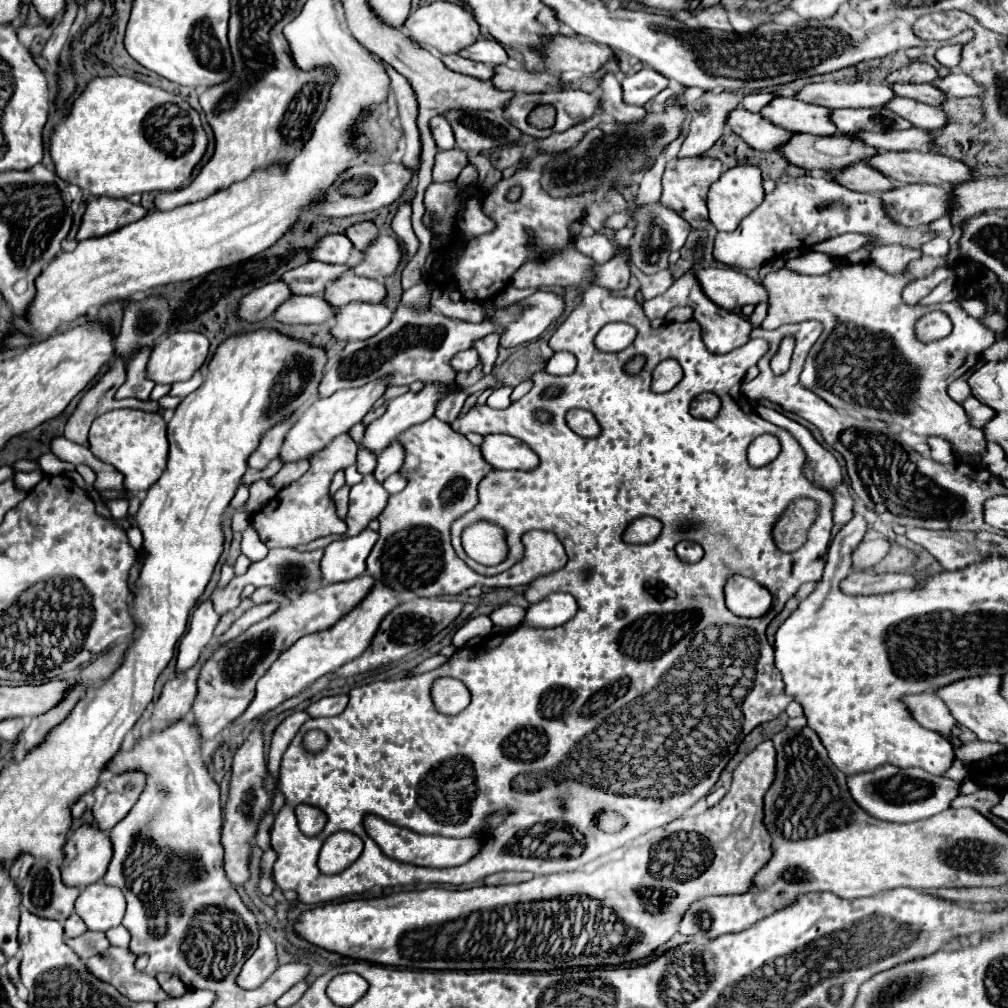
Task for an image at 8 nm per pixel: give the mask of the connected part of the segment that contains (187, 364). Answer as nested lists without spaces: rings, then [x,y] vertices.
[[[174,332],[150,352],[146,376],[156,384],[188,380],[208,358],[208,348],[210,342],[200,332]]]

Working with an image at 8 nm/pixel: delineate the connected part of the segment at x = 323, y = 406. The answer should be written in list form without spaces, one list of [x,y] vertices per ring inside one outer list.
[[[374,380],[374,382],[368,382],[366,386],[360,386],[360,388],[350,388],[350,390],[340,390],[328,398],[320,398],[316,400],[302,416],[300,420],[288,430],[288,436],[282,444],[282,450],[280,450],[280,460],[282,464],[290,464],[290,462],[298,462],[298,460],[308,460],[310,456],[314,456],[316,452],[324,450],[336,436],[348,432],[354,424],[362,422],[362,418],[370,412],[372,404],[384,394],[386,386],[384,384],[386,380]]]

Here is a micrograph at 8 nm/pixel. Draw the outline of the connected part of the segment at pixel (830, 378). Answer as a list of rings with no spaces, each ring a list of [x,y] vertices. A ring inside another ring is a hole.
[[[860,262],[842,270],[832,270],[822,276],[804,276],[792,270],[778,270],[768,274],[762,284],[768,288],[768,314],[760,328],[773,330],[790,322],[818,320],[824,330],[818,342],[812,346],[808,366],[800,374],[800,384],[824,398],[830,406],[844,410],[854,418],[878,418],[886,424],[890,420],[900,428],[922,436],[944,436],[954,452],[972,454],[972,462],[980,462],[984,454],[984,432],[970,426],[970,420],[962,404],[954,402],[946,388],[950,382],[966,374],[982,356],[982,352],[996,342],[996,336],[980,324],[980,320],[968,316],[956,302],[934,304],[934,306],[908,306],[902,302],[902,284],[908,280],[904,276],[892,276],[876,268],[874,264]],[[942,310],[952,320],[952,334],[938,342],[920,342],[914,336],[914,322],[924,316],[924,312]]]

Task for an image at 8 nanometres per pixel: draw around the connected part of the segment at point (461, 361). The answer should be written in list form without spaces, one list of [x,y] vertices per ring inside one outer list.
[[[474,348],[466,350],[466,352],[458,352],[454,358],[452,358],[452,366],[454,370],[462,370],[462,372],[470,372],[472,368],[476,368],[480,364],[480,356]]]

